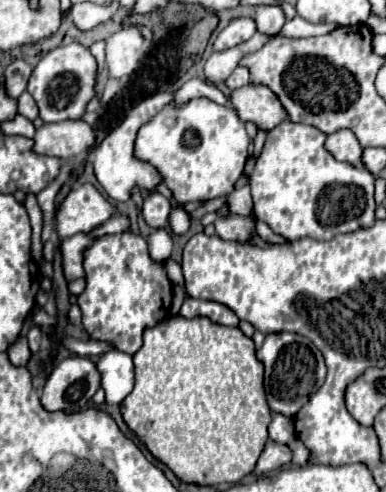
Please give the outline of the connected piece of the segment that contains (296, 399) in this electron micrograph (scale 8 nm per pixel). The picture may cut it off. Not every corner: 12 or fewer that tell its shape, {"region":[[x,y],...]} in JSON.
{"region":[[265,335],[257,359],[271,411],[293,417],[321,387],[321,351]]}

